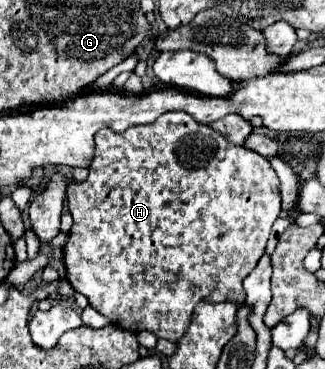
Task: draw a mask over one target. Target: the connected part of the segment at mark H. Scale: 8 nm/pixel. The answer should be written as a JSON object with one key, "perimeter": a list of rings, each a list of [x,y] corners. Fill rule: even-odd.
{"perimeter":[[[181,111],[165,113],[155,123],[133,125],[121,133],[113,133],[111,129],[101,129],[95,135],[95,157],[89,167],[89,177],[81,183],[71,181],[67,185],[67,203],[73,215],[73,231],[69,231],[67,243],[63,247],[67,281],[75,291],[83,293],[89,299],[89,305],[101,315],[105,315],[113,325],[121,325],[121,329],[129,329],[131,333],[151,331],[159,339],[177,343],[185,335],[193,309],[199,303],[211,303],[211,305],[233,303],[237,307],[245,303],[245,291],[241,283],[247,277],[247,273],[255,269],[261,253],[265,251],[267,239],[271,235],[271,225],[281,213],[279,185],[281,185],[279,177],[265,157],[261,157],[259,153],[253,153],[251,149],[245,149],[243,145],[229,143],[219,131],[213,131],[209,125],[201,125],[193,121],[193,117]]]}

